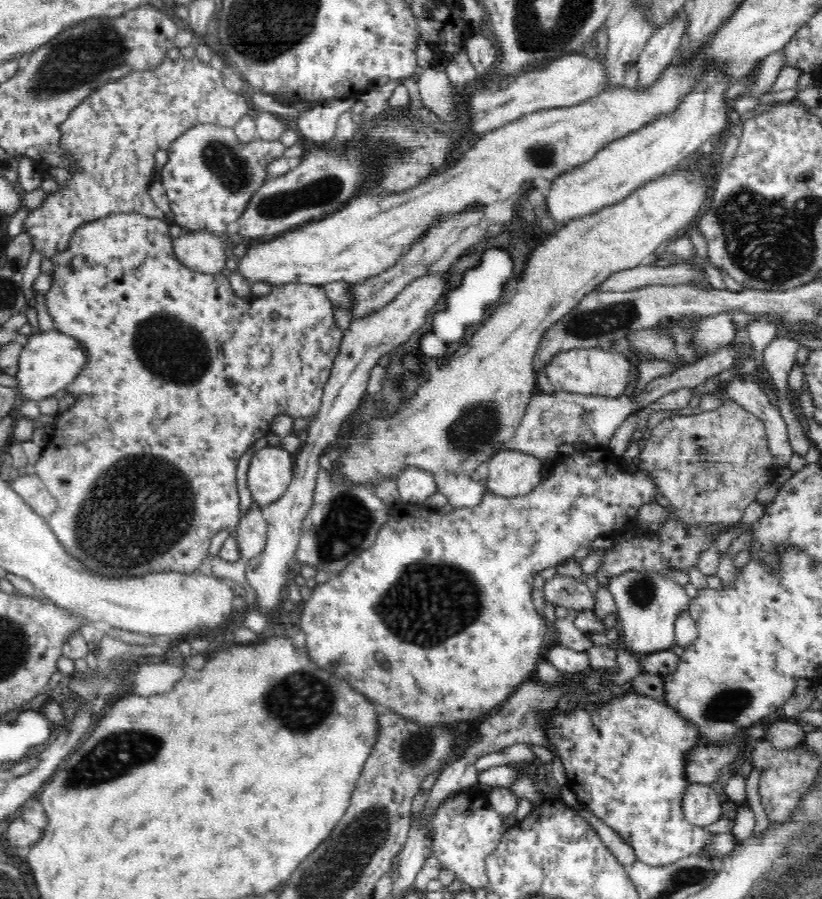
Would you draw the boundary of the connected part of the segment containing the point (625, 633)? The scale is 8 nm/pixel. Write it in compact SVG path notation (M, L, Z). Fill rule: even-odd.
M626 573L616 577L608 590L617 606L618 630L621 633L621 643L617 643L617 648L632 654L650 655L677 645L673 640L673 618L678 611L689 610L691 600L674 578L666 579L656 573Z

